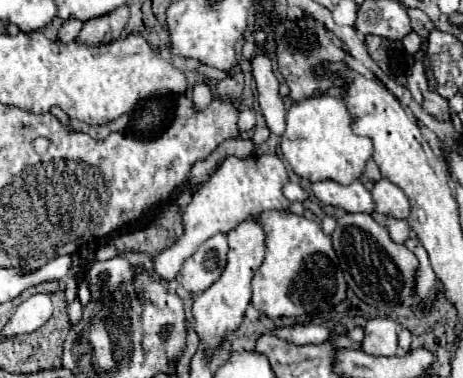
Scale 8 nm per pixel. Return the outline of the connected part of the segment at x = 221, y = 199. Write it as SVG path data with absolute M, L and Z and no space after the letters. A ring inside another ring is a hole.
M275 154L263 156L227 156L213 176L199 184L193 192L193 200L183 212L183 228L185 234L171 246L161 252L153 262L153 272L165 280L173 280L175 274L181 270L181 264L187 256L191 256L205 240L215 234L227 234L237 224L251 220L255 214L265 210L287 210L289 200L283 196L283 186L289 182L287 168L283 160Z

